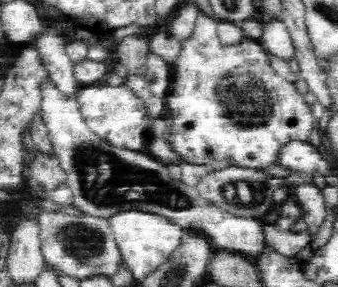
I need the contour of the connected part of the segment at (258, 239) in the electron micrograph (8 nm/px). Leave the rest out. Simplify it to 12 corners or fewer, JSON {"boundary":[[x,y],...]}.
{"boundary":[[37,82],[72,206],[110,218],[166,215],[214,250],[260,258],[266,223],[170,179],[167,166],[110,145],[78,96]]}

